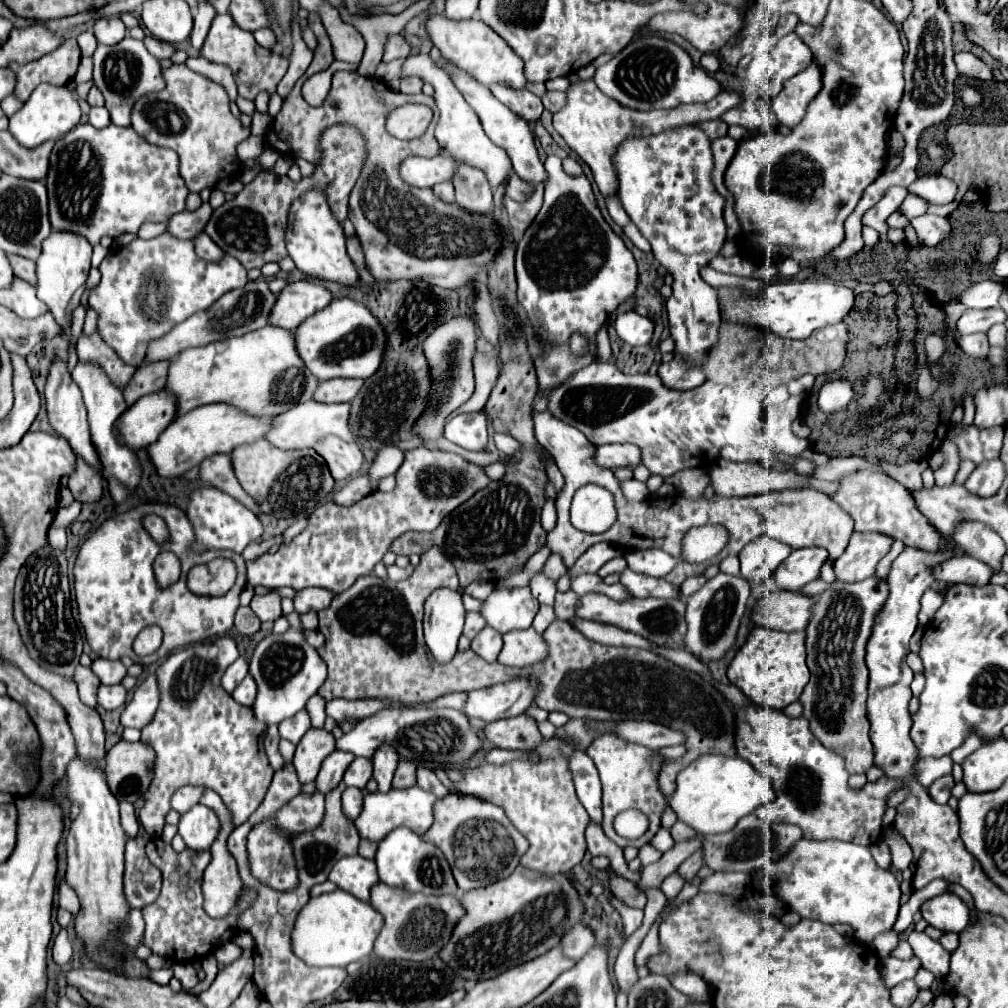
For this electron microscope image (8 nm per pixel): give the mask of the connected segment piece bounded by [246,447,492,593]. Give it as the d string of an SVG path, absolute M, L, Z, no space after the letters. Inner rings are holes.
M416 447L404 453L404 463L396 473L396 489L392 493L374 491L360 499L354 507L340 507L332 501L318 507L310 517L306 531L296 535L290 545L280 545L274 555L260 555L246 563L248 583L252 587L322 587L332 593L348 589L360 575L372 573L374 565L390 551L390 545L410 533L432 533L440 521L458 505L468 501L476 491L490 485L484 467L466 461L452 451L430 451Z

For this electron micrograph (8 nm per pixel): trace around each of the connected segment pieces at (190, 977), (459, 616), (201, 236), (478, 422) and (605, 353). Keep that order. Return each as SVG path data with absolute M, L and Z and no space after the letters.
M174 963L172 971L174 971L174 977L182 983L182 989L192 989L198 985L196 969L190 963Z
M450 589L434 591L424 605L424 641L436 663L446 665L456 655L464 625L462 595Z
M198 233L192 243L194 243L196 255L198 255L200 259L212 261L212 259L220 259L220 255L224 255L224 253L220 251L220 247L216 247L216 243L212 243L212 239L208 239L206 233Z
M484 411L464 413L454 417L444 427L444 437L448 441L468 449L468 451L484 451L488 445L488 417Z
M606 322L598 331L596 335L597 342L597 361L607 362L612 357L612 350L610 346L610 340L608 337L608 327L609 323Z

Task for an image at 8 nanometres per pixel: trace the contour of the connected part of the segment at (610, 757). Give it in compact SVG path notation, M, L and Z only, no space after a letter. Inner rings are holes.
M600 735L592 741L592 745L588 747L588 757L594 761L598 773L600 773L600 781L602 781L602 809L604 809L604 823L602 823L602 829L604 833L620 847L626 847L626 845L632 845L632 847L642 847L646 843L650 843L650 839L656 835L656 831L660 829L660 815L666 807L666 797L660 793L658 789L658 771L660 771L660 763L664 761L662 757L658 757L656 761L648 761L648 757L652 755L652 749L648 747L642 747L642 745L632 745L632 743L626 743L618 737L612 737L612 735ZM628 809L638 809L642 811L648 821L650 821L650 827L648 831L638 837L638 839L626 839L626 837L620 837L616 831L614 831L614 819L618 813L622 811L628 811Z

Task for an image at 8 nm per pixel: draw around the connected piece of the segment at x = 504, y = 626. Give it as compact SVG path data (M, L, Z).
M504 587L494 589L482 603L480 615L486 625L500 631L528 629L538 611L538 601L532 597L528 587Z

